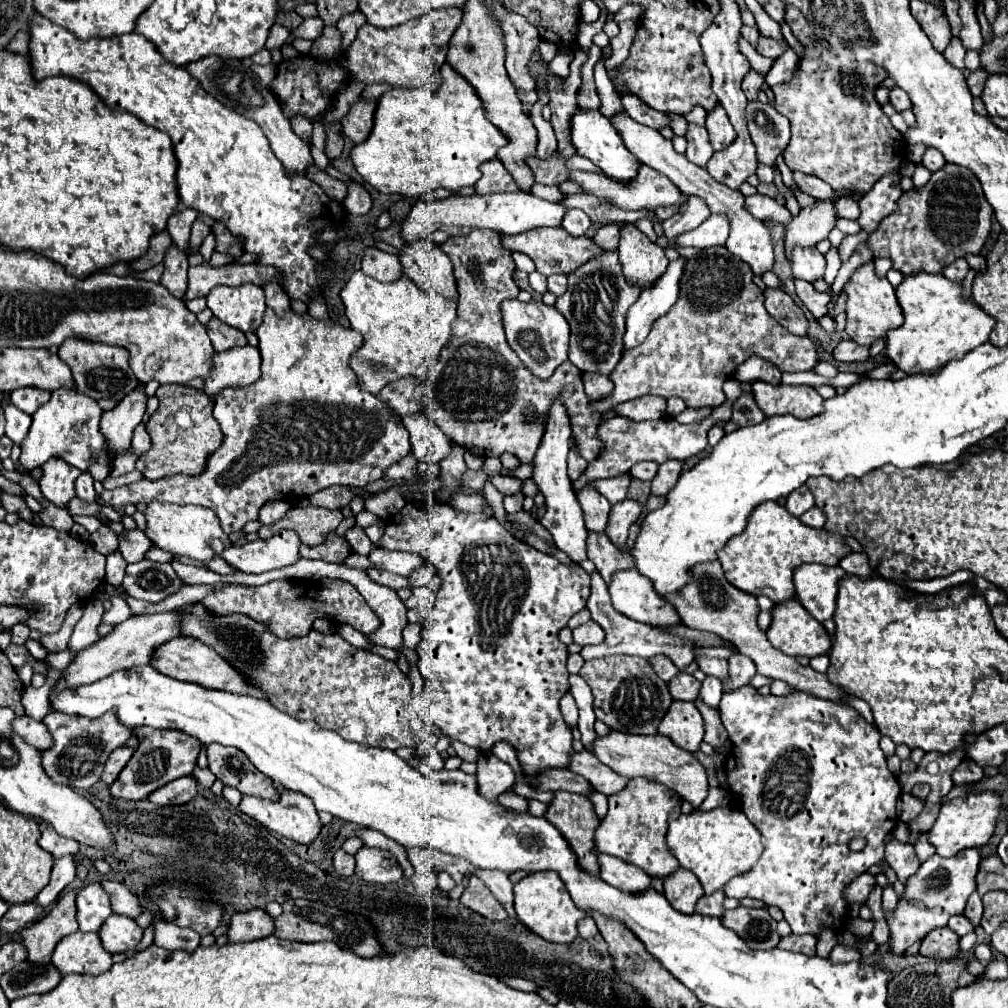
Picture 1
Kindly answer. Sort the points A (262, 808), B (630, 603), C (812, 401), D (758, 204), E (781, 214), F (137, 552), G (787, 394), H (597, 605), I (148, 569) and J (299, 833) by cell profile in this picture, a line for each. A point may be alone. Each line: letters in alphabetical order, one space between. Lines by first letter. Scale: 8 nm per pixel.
A J
B
C G
D E
F
H
I

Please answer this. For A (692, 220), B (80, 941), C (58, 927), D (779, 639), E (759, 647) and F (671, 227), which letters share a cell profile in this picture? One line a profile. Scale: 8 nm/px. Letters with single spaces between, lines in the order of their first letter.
A F
B
C
D
E

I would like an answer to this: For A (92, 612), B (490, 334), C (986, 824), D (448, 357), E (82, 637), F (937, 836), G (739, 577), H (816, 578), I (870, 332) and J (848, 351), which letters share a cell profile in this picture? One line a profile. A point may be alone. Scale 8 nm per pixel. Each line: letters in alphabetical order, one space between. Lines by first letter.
A E
B D
C F
G
H
I
J

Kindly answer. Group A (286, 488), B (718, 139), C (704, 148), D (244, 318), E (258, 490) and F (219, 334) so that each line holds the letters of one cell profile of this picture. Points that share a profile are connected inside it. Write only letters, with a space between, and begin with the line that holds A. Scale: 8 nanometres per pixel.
A E
B
C
D
F

